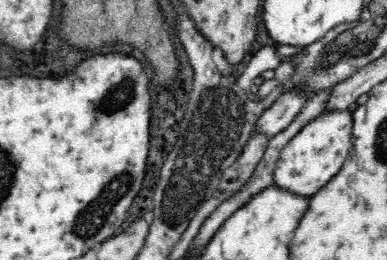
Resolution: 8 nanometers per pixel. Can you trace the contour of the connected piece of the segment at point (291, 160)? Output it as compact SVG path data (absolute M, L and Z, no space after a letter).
M338 110L320 114L313 118L282 148L273 180L275 187L282 188L290 194L310 199L327 183L340 173L342 163L352 151L353 114L348 110Z

